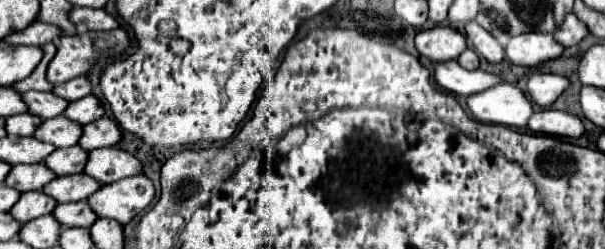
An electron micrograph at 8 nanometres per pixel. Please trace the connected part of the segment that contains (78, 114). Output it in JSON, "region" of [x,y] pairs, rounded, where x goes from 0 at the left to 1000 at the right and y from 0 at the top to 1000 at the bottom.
{"region":[[[145,378],[145,386],[132,394],[132,402],[116,410],[116,418],[109,426],[109,442],[106,442],[106,466],[109,466],[112,482],[126,482],[129,498],[139,506],[139,498],[155,490],[159,474],[172,466],[172,434],[165,426],[165,410],[162,410],[159,386]]]}

